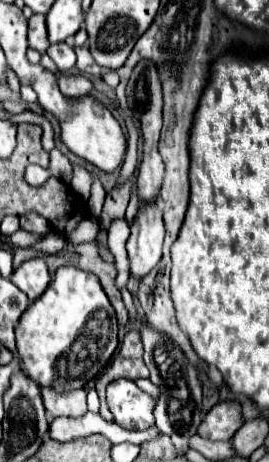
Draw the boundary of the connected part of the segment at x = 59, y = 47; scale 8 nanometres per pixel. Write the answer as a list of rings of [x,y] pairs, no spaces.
[[[57,43],[57,45],[51,45],[47,49],[47,55],[53,59],[53,63],[57,65],[59,71],[69,71],[75,67],[75,51],[73,47],[69,47],[67,43]]]

